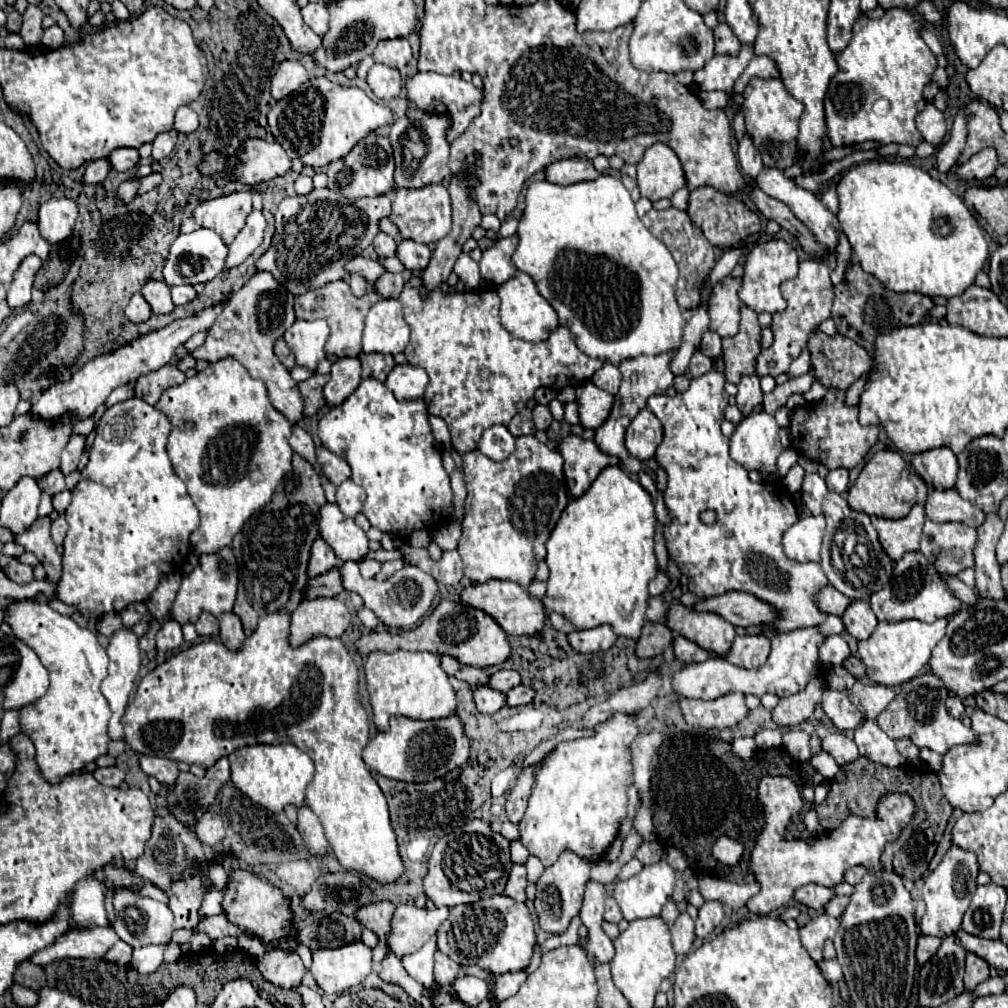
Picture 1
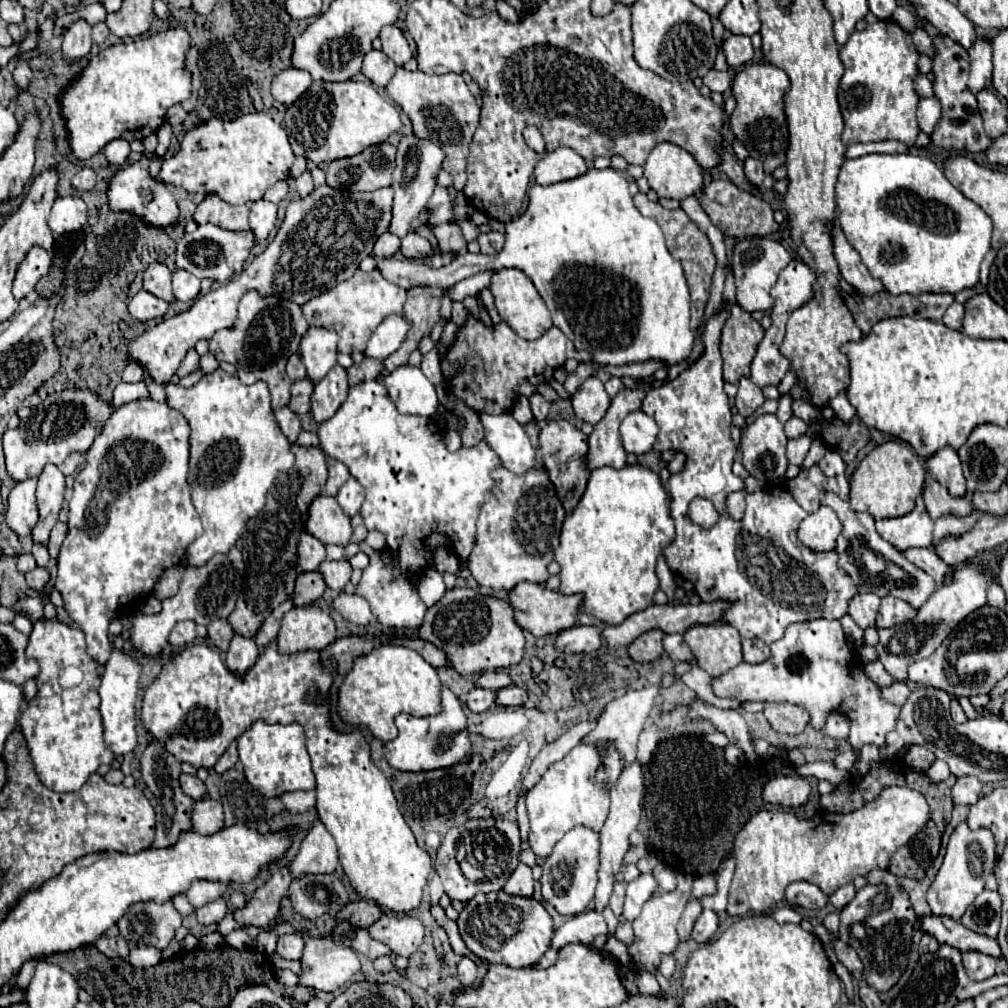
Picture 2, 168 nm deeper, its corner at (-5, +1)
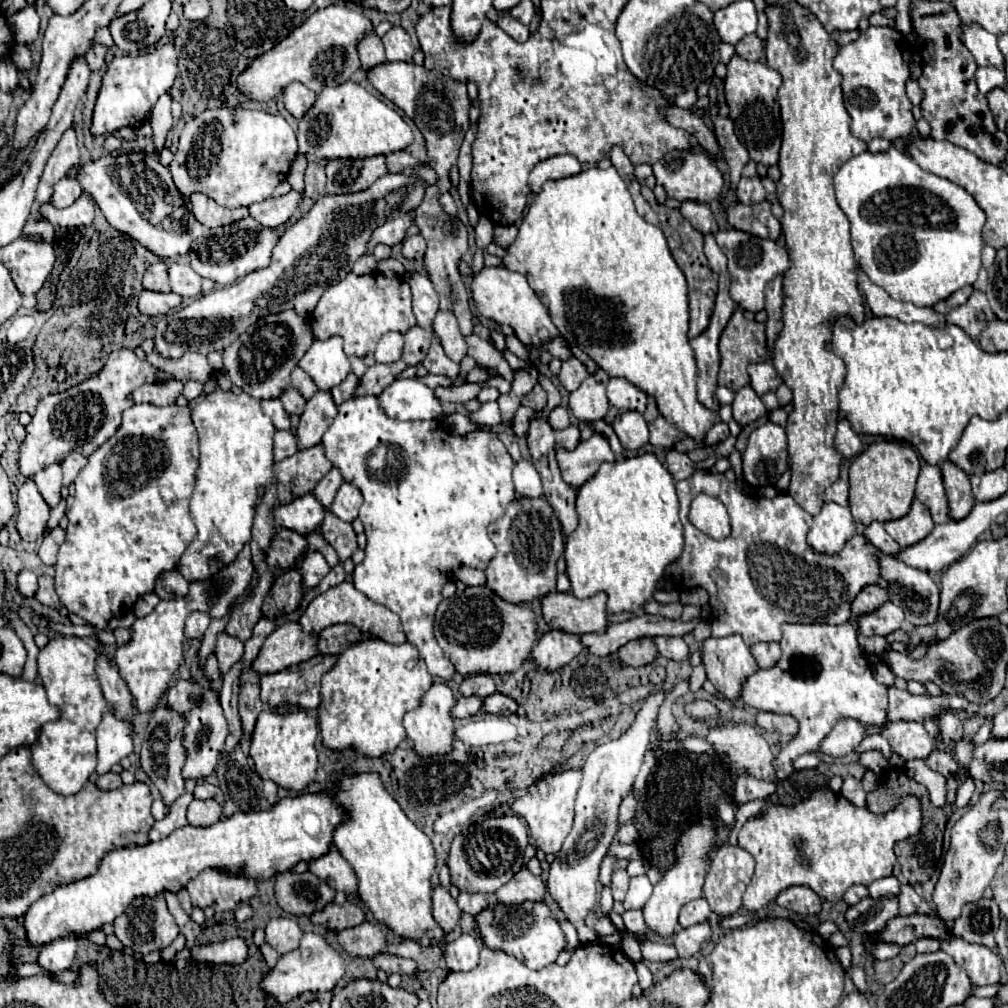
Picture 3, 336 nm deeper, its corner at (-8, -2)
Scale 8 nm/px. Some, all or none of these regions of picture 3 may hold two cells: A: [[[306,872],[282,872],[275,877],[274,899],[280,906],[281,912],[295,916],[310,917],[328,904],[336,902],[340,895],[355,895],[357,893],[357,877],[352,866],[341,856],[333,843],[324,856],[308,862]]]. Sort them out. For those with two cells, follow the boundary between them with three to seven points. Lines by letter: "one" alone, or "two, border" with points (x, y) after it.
A: two, border (308, 868), (324, 881), (340, 894)

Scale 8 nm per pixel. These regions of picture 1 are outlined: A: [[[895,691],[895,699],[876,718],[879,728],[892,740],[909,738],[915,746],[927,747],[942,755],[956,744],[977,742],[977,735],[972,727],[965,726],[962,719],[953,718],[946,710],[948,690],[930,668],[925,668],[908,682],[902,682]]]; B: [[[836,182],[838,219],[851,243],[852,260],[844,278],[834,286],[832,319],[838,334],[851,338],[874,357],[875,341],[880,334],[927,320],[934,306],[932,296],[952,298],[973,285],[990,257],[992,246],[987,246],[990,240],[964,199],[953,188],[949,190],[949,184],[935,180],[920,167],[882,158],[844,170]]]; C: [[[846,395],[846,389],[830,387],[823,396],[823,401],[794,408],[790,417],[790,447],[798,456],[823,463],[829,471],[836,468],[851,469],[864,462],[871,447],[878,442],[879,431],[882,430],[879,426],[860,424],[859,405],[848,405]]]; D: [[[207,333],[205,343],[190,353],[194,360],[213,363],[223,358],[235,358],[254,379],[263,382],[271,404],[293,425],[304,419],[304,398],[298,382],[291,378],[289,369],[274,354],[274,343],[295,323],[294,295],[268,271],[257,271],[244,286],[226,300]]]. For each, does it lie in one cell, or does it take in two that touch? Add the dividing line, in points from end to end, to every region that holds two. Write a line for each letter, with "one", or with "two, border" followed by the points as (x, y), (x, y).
A: one
B: two, border (852, 260), (889, 289), (916, 291), (930, 297)
C: one
D: one

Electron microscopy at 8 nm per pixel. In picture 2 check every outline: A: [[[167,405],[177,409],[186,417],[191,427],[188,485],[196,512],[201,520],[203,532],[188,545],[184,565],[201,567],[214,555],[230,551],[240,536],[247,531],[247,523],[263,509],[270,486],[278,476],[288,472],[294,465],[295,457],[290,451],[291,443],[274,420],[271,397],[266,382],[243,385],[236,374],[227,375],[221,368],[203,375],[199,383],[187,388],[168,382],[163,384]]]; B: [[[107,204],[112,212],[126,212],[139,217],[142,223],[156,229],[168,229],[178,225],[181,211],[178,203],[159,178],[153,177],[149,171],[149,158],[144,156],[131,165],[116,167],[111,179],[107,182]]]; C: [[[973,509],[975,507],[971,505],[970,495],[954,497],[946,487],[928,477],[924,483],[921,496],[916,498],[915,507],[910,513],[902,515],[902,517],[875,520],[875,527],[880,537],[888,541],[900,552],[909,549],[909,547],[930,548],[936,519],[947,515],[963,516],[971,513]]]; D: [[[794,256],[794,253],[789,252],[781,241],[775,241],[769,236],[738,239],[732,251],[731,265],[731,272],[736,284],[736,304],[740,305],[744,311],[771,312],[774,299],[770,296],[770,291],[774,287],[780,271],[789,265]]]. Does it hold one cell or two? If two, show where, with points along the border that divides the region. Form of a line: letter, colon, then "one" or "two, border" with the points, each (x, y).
A: one
B: one
C: two, border (921, 495), (927, 513), (934, 520)
D: one

